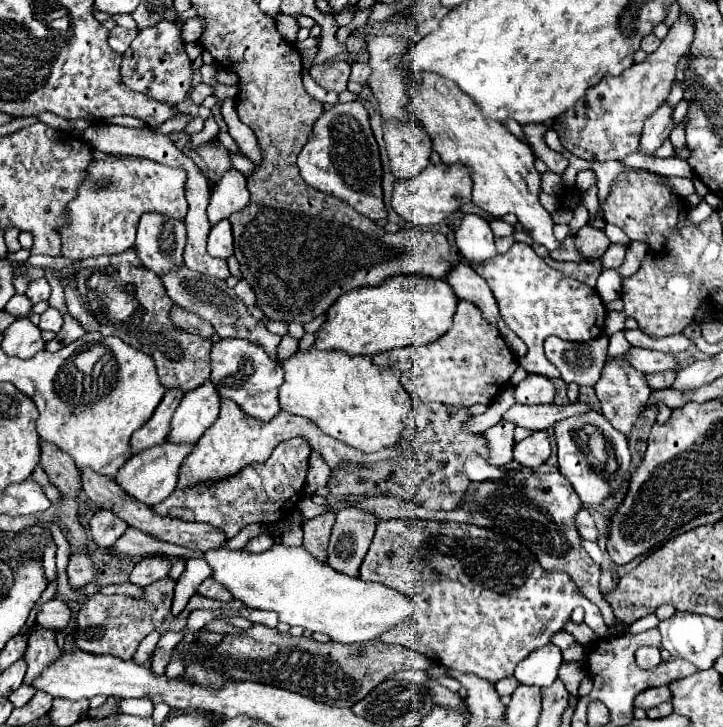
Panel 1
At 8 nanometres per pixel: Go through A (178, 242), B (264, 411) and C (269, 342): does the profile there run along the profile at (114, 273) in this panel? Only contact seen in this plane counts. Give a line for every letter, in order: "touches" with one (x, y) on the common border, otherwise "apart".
A: touches (145, 266)
B: touches (210, 361)
C: touches (166, 291)

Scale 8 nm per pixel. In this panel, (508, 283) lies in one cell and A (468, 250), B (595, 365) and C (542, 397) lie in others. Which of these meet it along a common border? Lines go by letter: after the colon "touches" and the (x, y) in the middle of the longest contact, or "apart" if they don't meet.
A: touches (484, 261)
B: touches (566, 340)
C: touches (540, 374)

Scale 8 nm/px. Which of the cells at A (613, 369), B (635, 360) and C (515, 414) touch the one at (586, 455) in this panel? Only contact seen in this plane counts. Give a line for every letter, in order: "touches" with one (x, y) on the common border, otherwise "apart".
A: touches (611, 424)
B: apart
C: touches (573, 415)

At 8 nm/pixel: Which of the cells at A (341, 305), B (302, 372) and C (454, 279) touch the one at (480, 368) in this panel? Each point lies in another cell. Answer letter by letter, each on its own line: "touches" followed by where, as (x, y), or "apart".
A: touches (423, 345)
B: touches (391, 370)
C: touches (480, 311)

